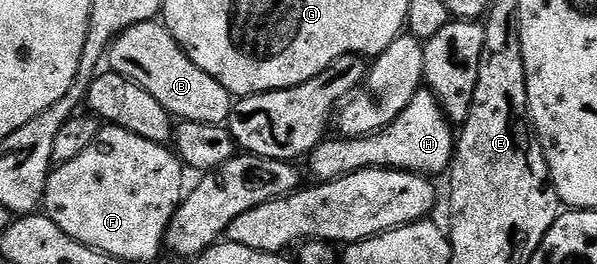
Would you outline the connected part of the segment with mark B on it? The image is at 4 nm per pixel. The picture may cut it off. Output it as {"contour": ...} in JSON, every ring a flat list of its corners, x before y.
{"contour":[[150,22,128,28,110,46,107,64,112,71,143,86,143,90,147,90,147,94,151,94,151,98,155,98,155,102,159,102,159,106,163,106,178,121,224,125,229,119,234,97,219,82,215,82,211,74,199,70,199,66,187,58,164,23]]}

